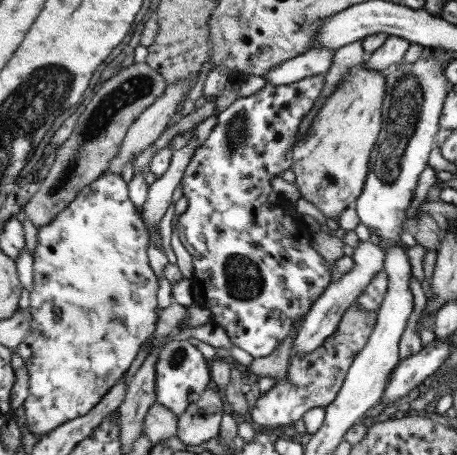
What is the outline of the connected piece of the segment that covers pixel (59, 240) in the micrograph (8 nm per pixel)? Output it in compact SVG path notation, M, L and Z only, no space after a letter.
M106 173L99 181L92 183L82 191L74 203L66 211L62 212L54 223L48 227L39 228L39 245L34 257L34 290L31 292L31 315L33 320L28 337L22 342L18 349L26 361L30 377L30 397L25 402L25 413L27 414L28 432L32 435L50 435L50 432L61 427L65 423L88 415L105 400L106 395L116 388L125 378L134 361L138 359L144 343L158 331L160 323L160 305L158 305L158 291L160 291L160 276L151 264L149 251L151 249L151 232L143 217L143 212L138 209L131 196L130 185L124 181L121 174Z

